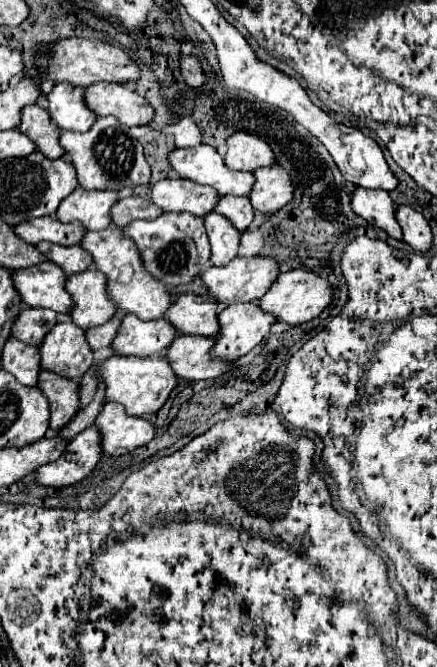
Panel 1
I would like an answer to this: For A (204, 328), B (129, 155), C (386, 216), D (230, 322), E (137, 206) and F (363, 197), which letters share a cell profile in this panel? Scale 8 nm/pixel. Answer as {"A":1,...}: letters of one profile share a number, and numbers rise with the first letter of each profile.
{"A":1,"B":2,"C":3,"D":4,"E":5,"F":3}

